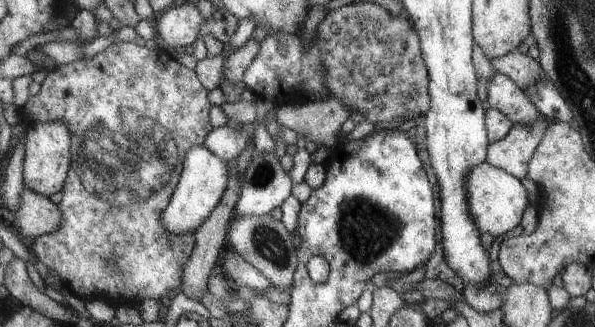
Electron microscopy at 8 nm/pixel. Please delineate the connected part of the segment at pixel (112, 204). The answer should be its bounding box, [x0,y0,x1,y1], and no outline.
[24,42,214,307]

